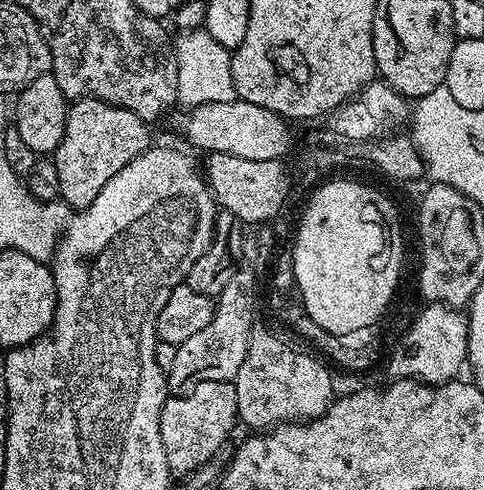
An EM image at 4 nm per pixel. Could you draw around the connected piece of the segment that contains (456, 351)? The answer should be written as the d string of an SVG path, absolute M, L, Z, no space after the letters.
M433 303L424 308L416 317L415 324L408 329L407 336L392 349L391 356L386 356L390 378L413 379L428 385L458 380L459 370L464 369L468 362L468 316L460 308L449 307L446 303Z

